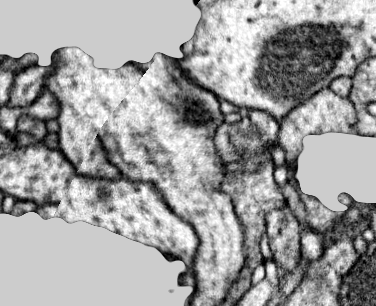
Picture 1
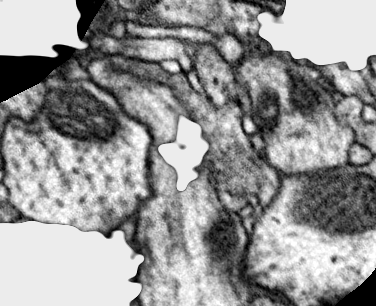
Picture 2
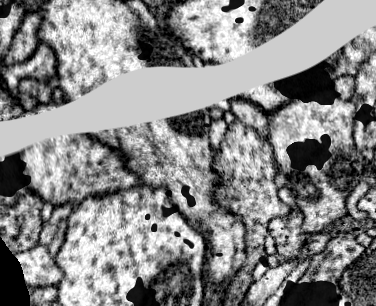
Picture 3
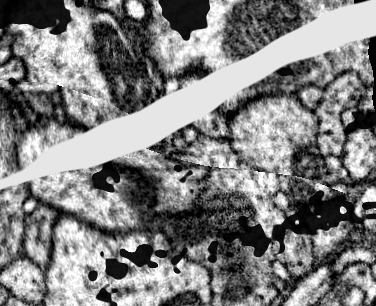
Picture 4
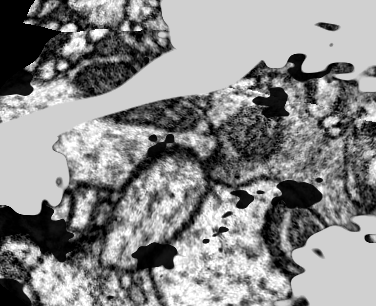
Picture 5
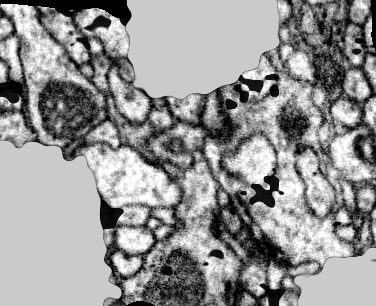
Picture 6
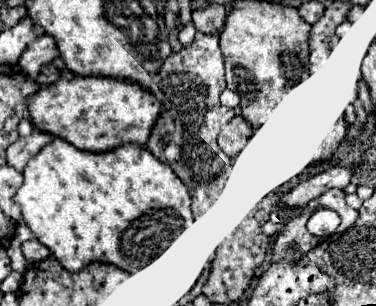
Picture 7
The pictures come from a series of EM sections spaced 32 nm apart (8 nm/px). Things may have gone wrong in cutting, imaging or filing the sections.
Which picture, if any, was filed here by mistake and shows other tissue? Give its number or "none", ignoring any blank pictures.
6

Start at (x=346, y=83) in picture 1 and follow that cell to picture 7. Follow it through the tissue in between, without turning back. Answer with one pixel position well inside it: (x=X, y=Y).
(x=311, y=12)

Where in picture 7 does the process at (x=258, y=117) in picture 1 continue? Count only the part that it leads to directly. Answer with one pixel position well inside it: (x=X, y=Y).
(x=211, y=18)

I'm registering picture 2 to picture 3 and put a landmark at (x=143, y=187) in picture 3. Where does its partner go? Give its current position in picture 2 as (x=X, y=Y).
(x=134, y=208)

